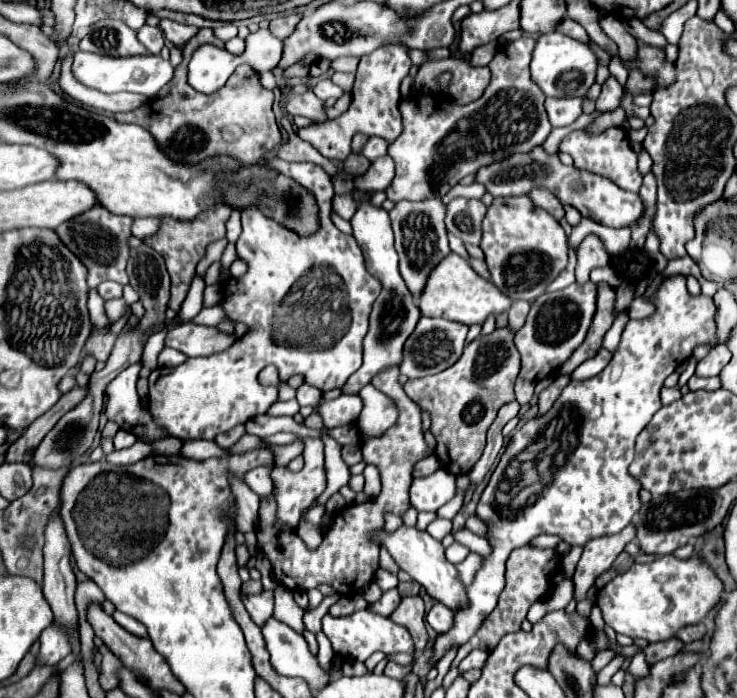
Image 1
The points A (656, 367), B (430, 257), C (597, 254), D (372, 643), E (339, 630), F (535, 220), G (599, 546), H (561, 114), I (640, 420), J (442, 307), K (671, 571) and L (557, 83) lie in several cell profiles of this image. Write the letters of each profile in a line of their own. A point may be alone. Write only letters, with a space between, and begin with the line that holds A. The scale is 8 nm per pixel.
A I
B
C
D E
F
G
H
J
K
L

